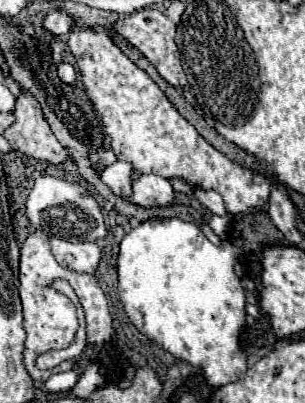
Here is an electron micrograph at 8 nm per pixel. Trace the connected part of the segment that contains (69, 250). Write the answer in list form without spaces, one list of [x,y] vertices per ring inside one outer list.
[[[57,237],[47,239],[53,255],[57,255],[59,265],[77,273],[97,273],[101,261],[101,247],[97,243],[71,243]]]

